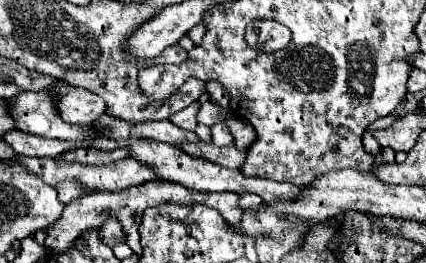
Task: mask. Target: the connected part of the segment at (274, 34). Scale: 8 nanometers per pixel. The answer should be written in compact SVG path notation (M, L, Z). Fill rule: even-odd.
M256 20L246 30L246 42L260 52L282 50L292 40L292 34L286 26L272 20Z

